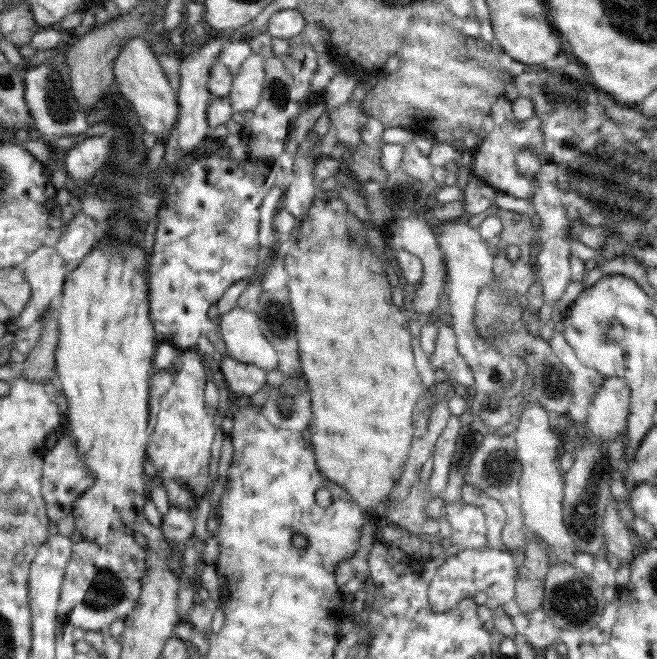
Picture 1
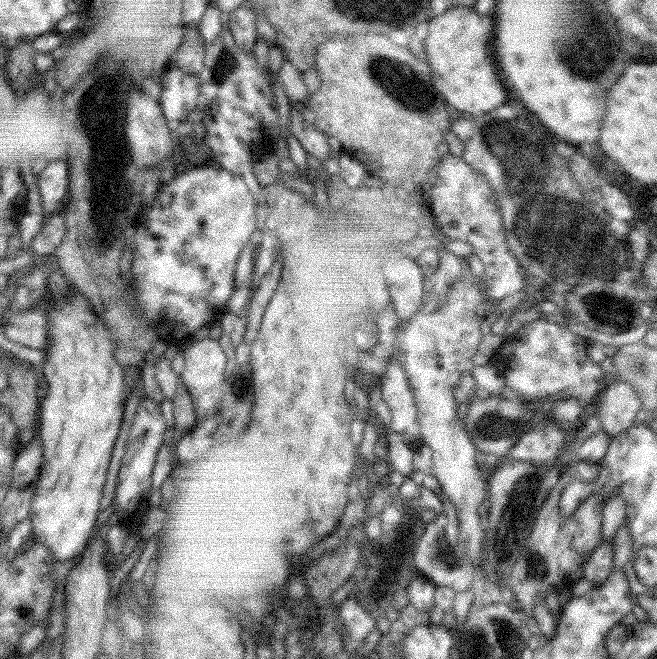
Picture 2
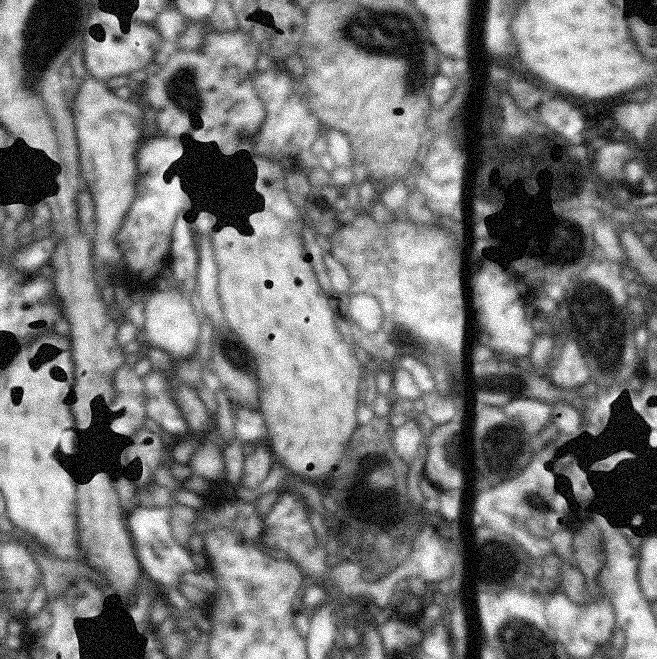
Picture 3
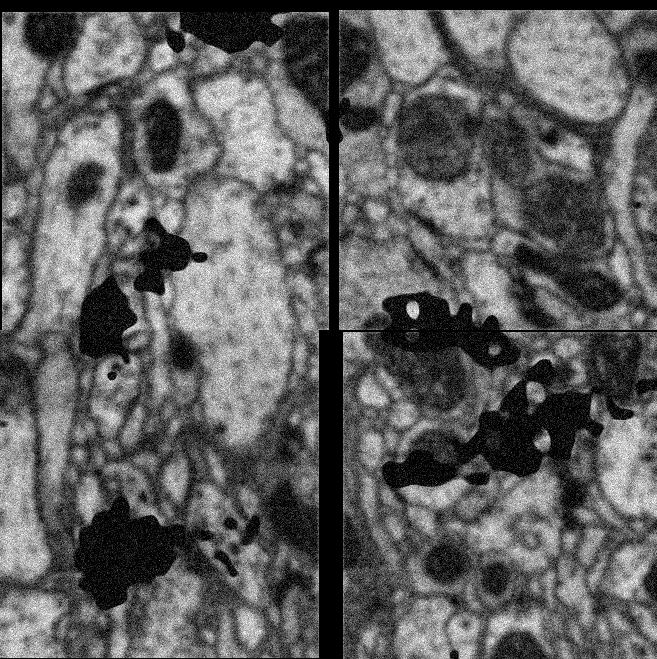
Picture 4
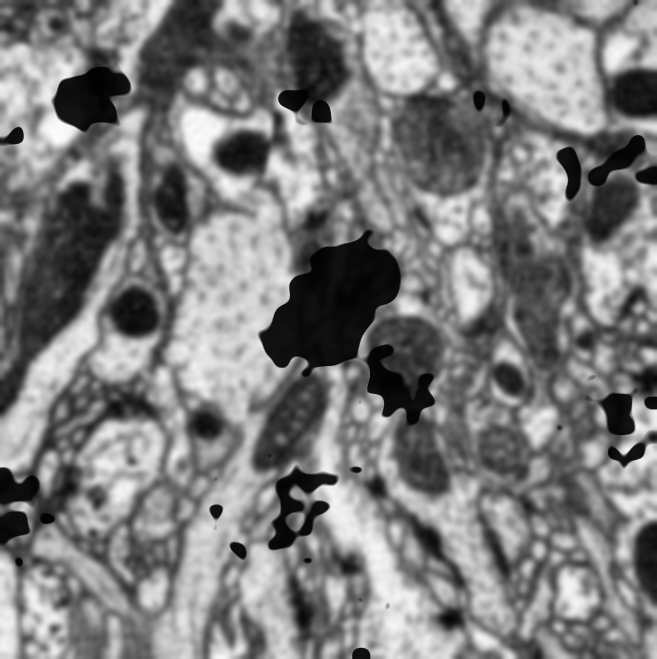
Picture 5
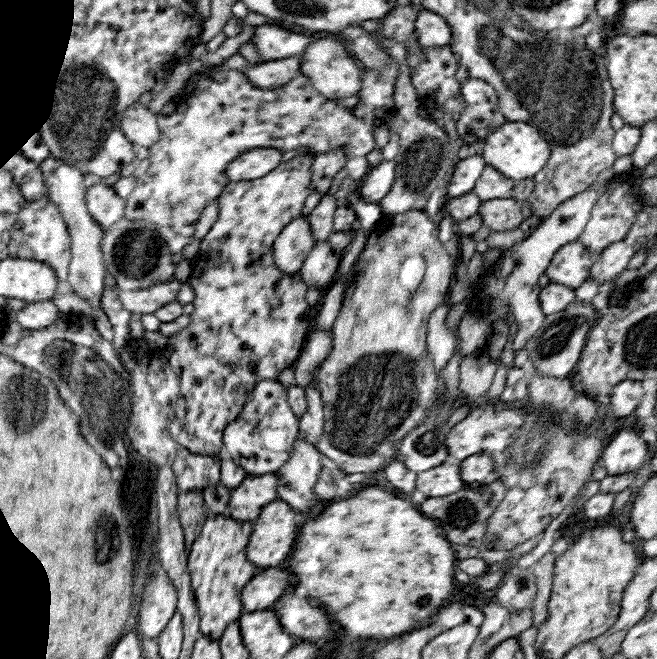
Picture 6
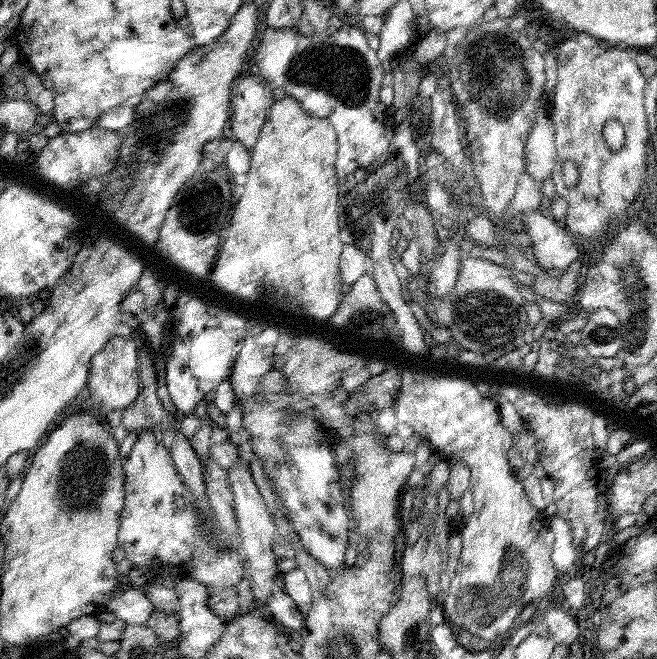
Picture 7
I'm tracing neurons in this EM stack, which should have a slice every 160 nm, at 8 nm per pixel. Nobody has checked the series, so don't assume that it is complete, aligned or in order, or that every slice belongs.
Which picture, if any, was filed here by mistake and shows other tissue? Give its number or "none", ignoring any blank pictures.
6

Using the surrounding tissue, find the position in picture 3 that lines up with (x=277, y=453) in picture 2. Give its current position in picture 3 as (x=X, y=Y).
(x=294, y=404)

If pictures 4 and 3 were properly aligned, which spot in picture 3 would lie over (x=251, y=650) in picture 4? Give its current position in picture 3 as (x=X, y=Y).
(x=331, y=636)

